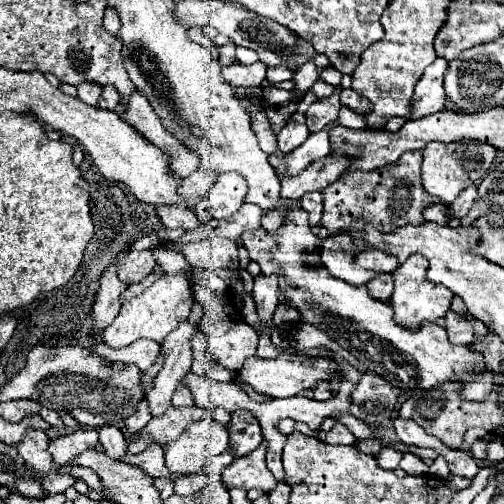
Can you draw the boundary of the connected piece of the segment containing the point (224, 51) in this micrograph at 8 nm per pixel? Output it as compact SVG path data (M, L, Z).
M229 40L229 44L223 44L223 46L219 46L219 54L221 54L221 58L219 58L219 64L233 64L233 60L235 60L235 44Z

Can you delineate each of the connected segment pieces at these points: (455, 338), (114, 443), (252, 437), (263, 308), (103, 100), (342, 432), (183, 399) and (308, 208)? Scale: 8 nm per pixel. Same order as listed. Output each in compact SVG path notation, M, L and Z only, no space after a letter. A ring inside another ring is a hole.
M449 310L449 314L445 314L445 330L449 332L449 340L455 344L473 342L473 322L465 314Z
M103 426L99 430L99 442L103 446L103 452L111 458L111 460L121 460L125 456L125 436L119 428L115 426Z
M237 410L231 416L229 450L233 458L241 458L241 454L249 454L261 444L261 428L257 418L245 410Z
M259 274L255 278L253 294L255 294L257 312L259 312L261 322L267 322L267 324L273 320L273 312L279 304L279 300L277 300L277 282L279 282L279 274L271 274L271 276Z
M105 86L103 94L99 98L99 108L103 108L103 110L115 110L117 104L119 104L119 100L121 100L119 92L113 86Z
M337 424L333 430L329 432L319 432L319 440L327 442L327 444L355 444L355 436L349 432L347 426Z
M179 386L173 394L173 406L175 408L185 408L185 406L193 406L193 396L189 390L185 390L183 386Z
M309 192L301 198L301 208L309 214L309 224L317 226L323 214L323 206L321 206L321 194L319 192Z

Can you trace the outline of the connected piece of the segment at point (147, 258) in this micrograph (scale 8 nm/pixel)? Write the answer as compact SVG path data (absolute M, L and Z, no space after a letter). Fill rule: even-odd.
M131 250L117 264L117 274L119 274L121 282L135 284L135 282L143 280L155 266L157 266L157 262L155 262L155 258L153 258L153 254L149 250L143 250L143 252Z

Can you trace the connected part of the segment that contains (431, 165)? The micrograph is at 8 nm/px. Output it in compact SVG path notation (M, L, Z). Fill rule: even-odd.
M461 140L453 144L429 142L423 150L423 164L421 164L423 188L429 194L441 198L445 204L451 204L465 186L475 184L479 178L483 178L489 172L495 152L497 150L493 146L483 142L473 142L473 140Z

